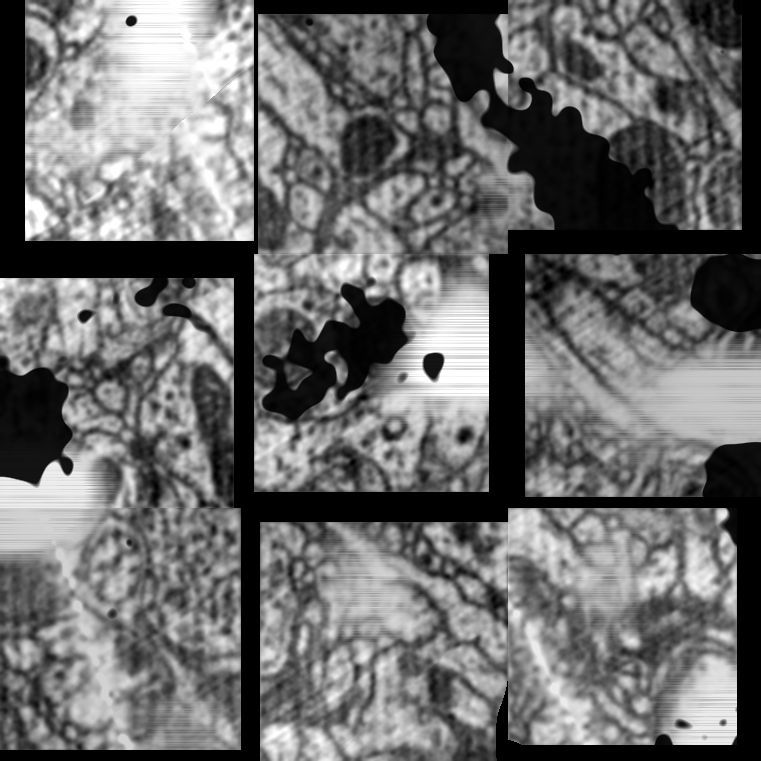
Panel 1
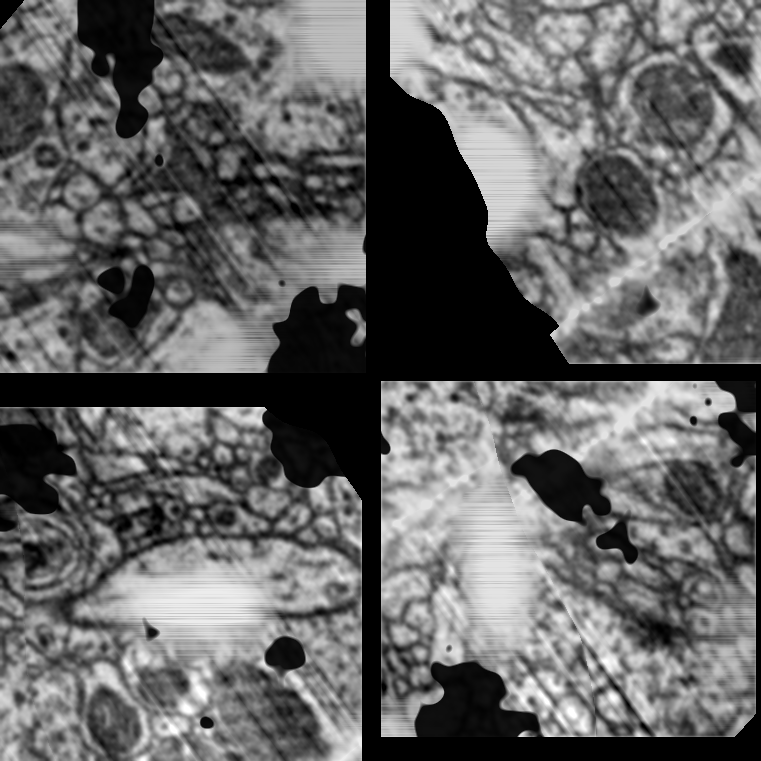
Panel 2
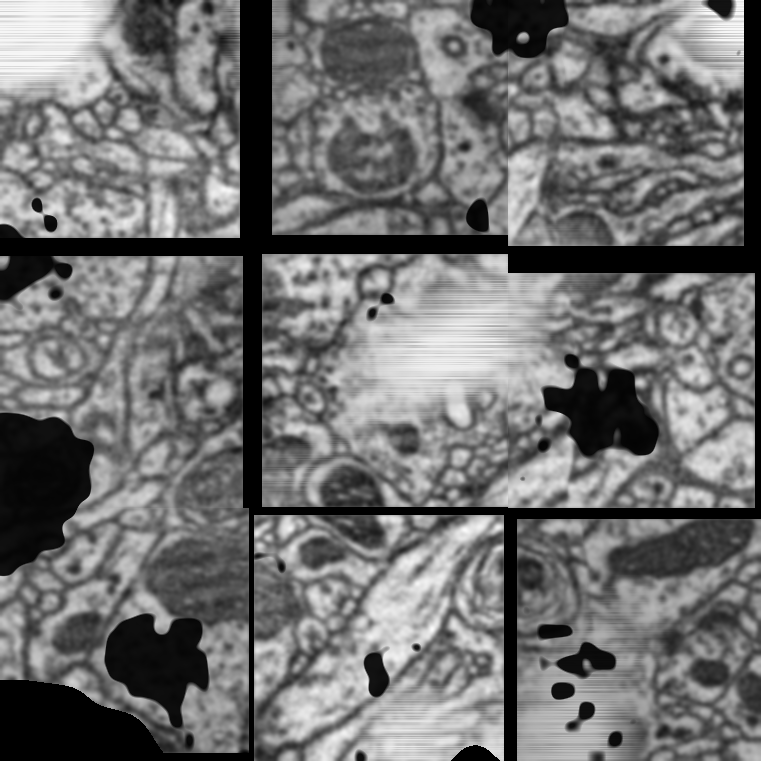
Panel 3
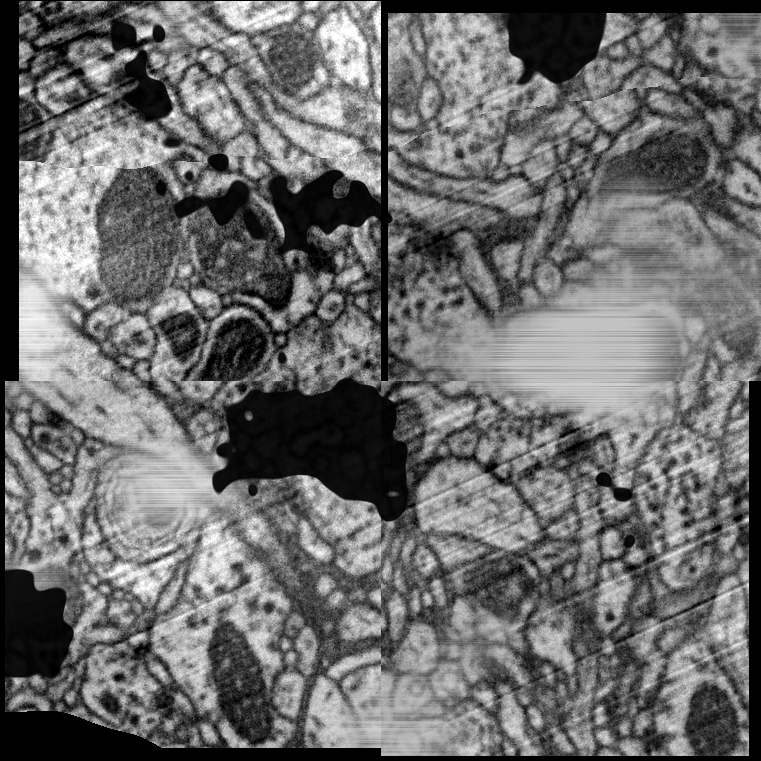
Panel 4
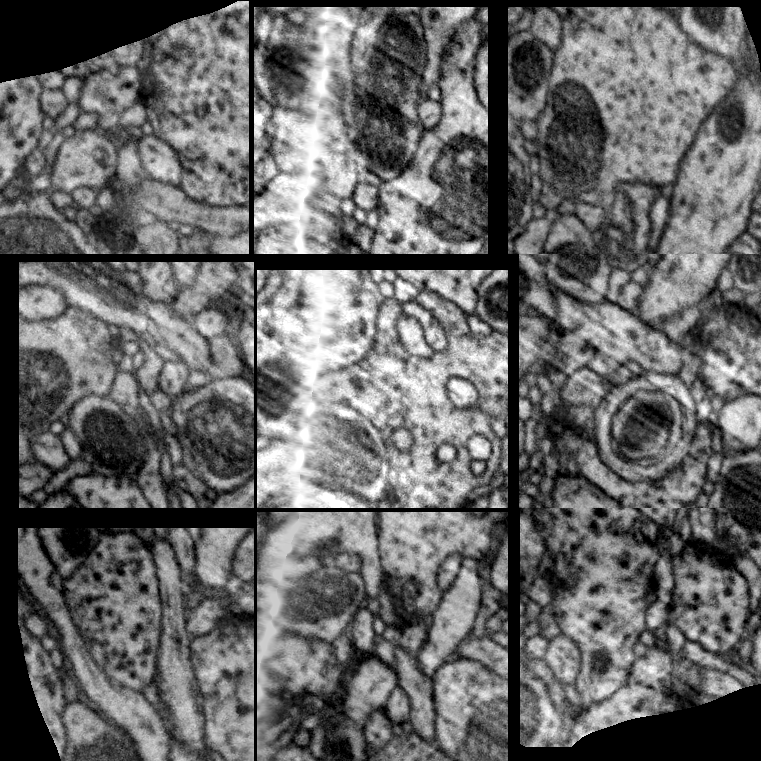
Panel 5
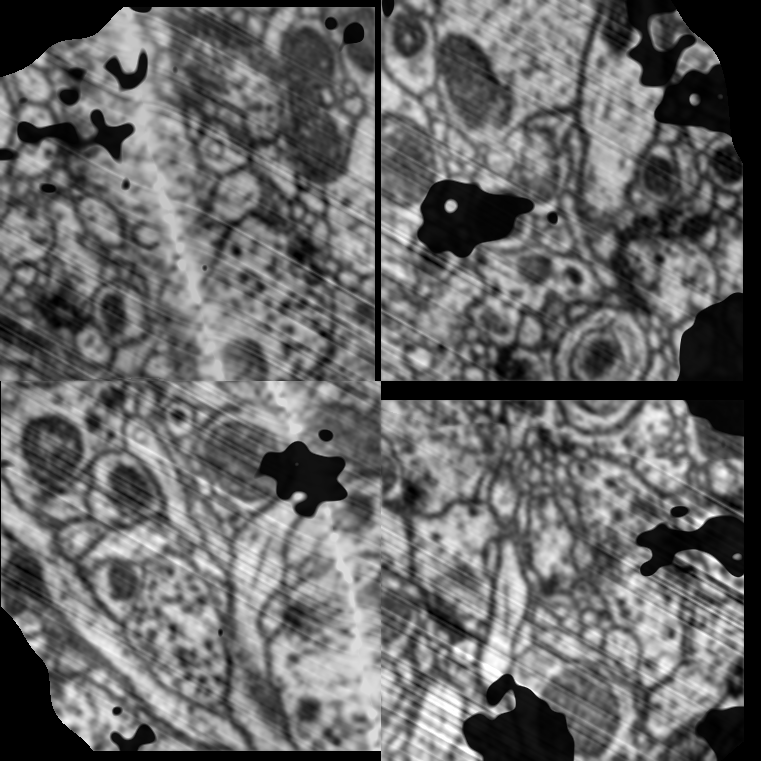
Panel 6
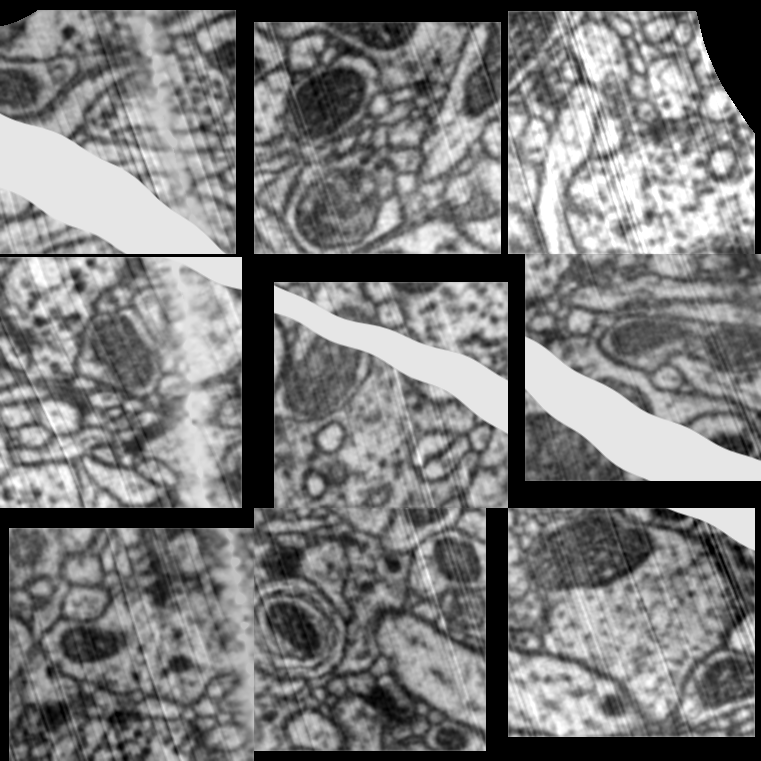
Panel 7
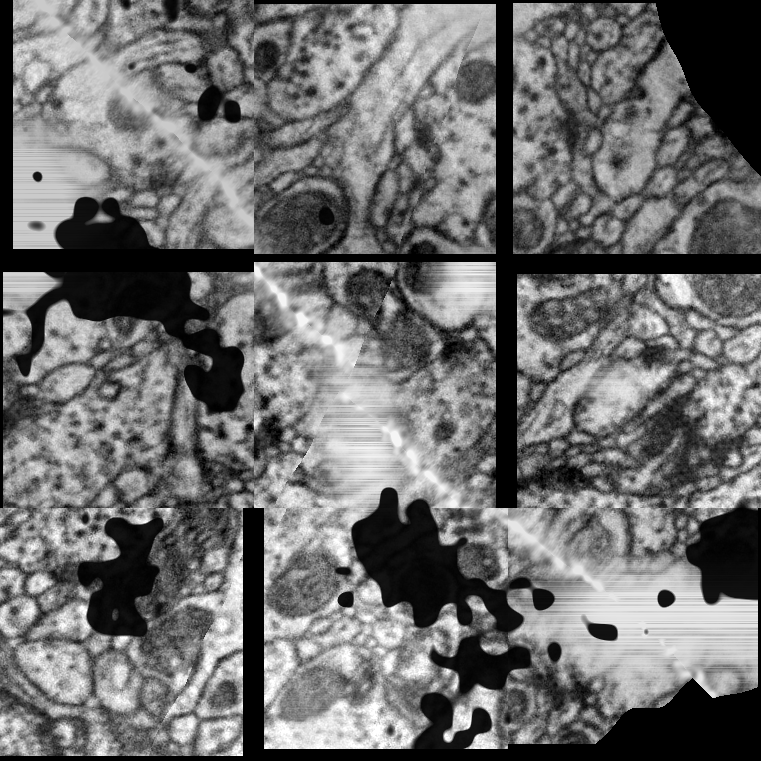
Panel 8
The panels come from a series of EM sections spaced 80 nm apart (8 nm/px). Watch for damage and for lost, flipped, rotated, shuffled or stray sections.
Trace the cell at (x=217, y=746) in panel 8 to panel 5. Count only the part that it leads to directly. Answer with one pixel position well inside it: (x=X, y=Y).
(x=547, y=25)

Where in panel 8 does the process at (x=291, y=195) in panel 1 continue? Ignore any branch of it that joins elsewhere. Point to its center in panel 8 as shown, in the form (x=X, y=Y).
(x=742, y=350)

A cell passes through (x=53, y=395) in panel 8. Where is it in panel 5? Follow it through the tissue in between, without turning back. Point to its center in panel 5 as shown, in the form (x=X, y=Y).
(x=162, y=161)

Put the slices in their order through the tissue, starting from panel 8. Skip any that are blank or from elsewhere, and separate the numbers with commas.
8, 6, 5, 7, 2, 4, 3, 1

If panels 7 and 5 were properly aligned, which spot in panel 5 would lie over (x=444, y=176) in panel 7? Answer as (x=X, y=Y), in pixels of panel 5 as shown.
(x=198, y=332)

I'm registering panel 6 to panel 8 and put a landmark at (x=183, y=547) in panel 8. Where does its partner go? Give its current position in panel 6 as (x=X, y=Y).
(x=311, y=114)

